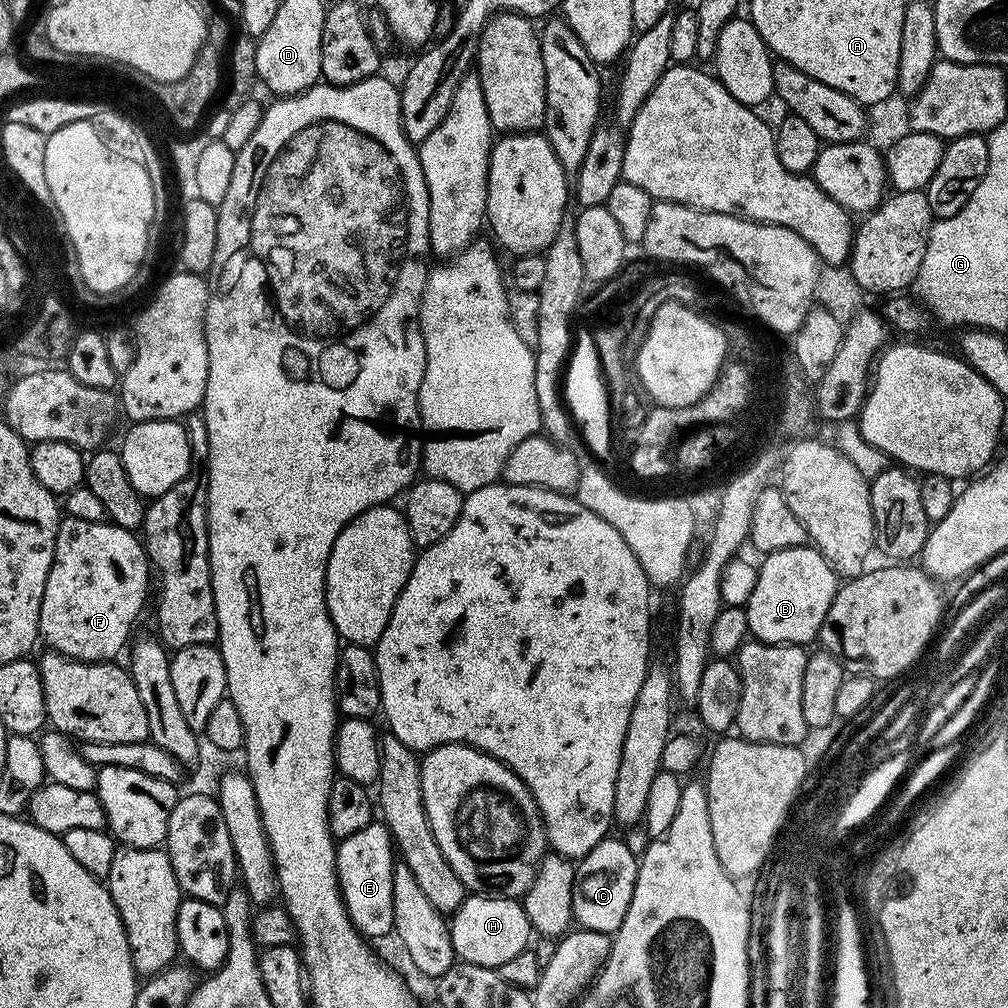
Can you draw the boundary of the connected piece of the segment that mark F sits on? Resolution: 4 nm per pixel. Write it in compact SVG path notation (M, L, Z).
M73 516L61 519L54 546L54 562L42 594L39 639L45 640L51 651L72 660L98 662L116 658L120 647L129 643L133 635L132 623L144 608L144 599L148 596L148 572L150 574L148 555L135 531L120 528L111 522L82 522L82 518Z

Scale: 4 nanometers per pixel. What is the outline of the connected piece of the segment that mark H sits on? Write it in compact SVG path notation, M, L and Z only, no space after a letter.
M499 894L465 895L464 901L451 913L450 927L452 945L461 961L497 970L502 962L510 962L510 958L522 954L534 936L534 929L526 918L523 903L519 899Z

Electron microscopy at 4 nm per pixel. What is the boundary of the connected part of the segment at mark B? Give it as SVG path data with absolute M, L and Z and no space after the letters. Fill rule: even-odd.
M815 546L787 548L777 552L769 552L758 564L757 581L754 582L753 593L746 605L748 615L748 631L755 639L764 644L798 644L808 646L820 635L820 627L826 618L826 610L830 610L830 602L834 602L838 587L838 573L828 565L828 559Z

